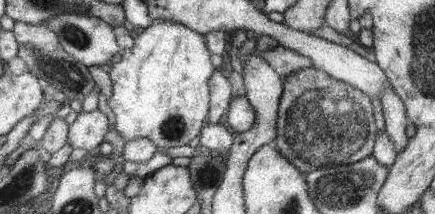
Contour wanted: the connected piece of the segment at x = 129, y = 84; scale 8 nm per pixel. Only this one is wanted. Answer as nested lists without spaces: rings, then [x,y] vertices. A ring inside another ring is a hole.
[[[152,20],[151,26],[137,34],[133,47],[123,50],[110,71],[115,88],[109,104],[116,114],[118,133],[126,143],[145,137],[158,148],[169,148],[187,145],[199,135],[209,111],[209,79],[213,77],[209,50],[202,33],[171,20]]]

